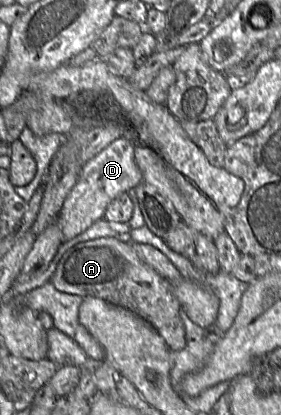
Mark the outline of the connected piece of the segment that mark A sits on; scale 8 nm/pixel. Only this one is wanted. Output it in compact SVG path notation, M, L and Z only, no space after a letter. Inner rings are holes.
M101 237L80 242L65 252L49 282L58 291L101 298L136 313L158 331L171 352L186 346L185 328L179 314L181 304L173 284L140 259L131 241Z

